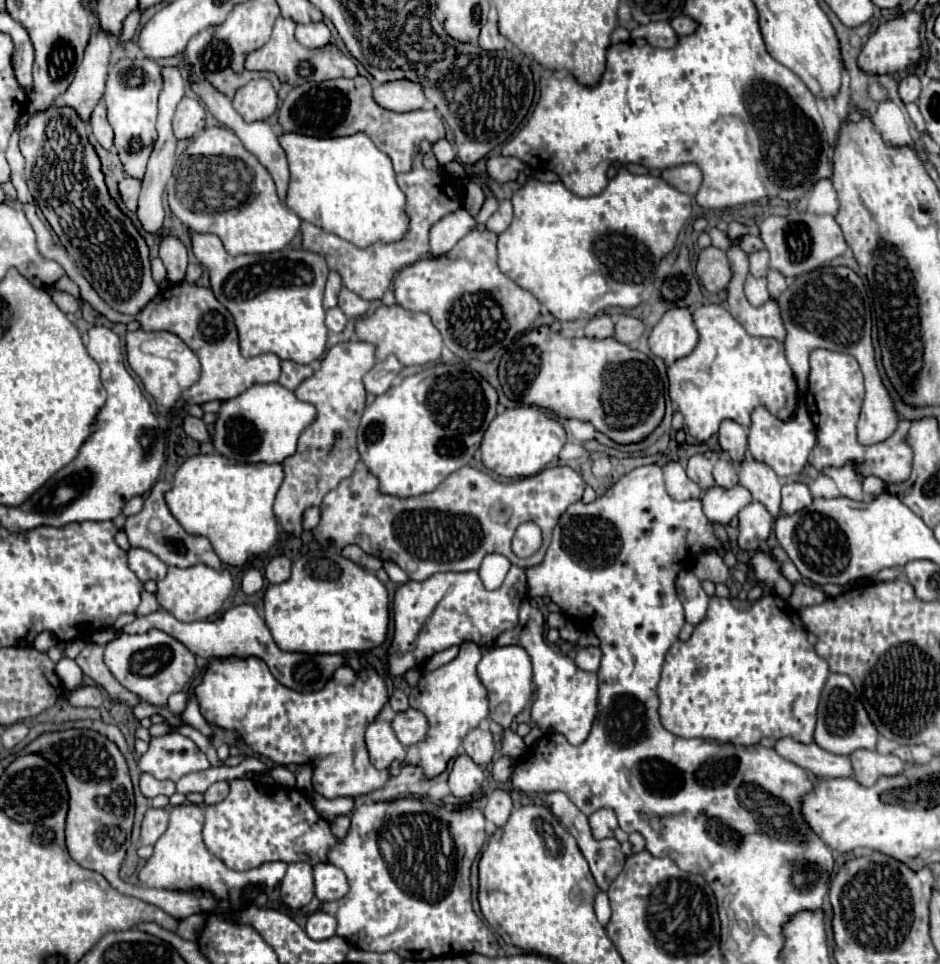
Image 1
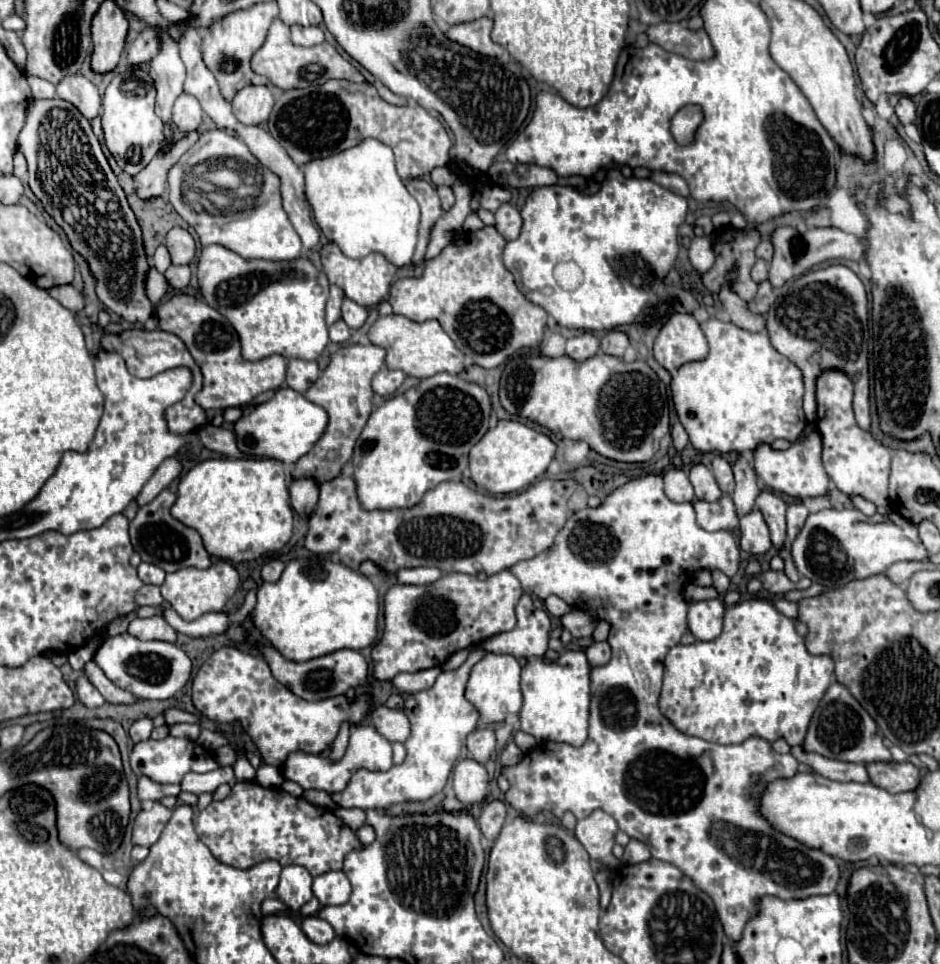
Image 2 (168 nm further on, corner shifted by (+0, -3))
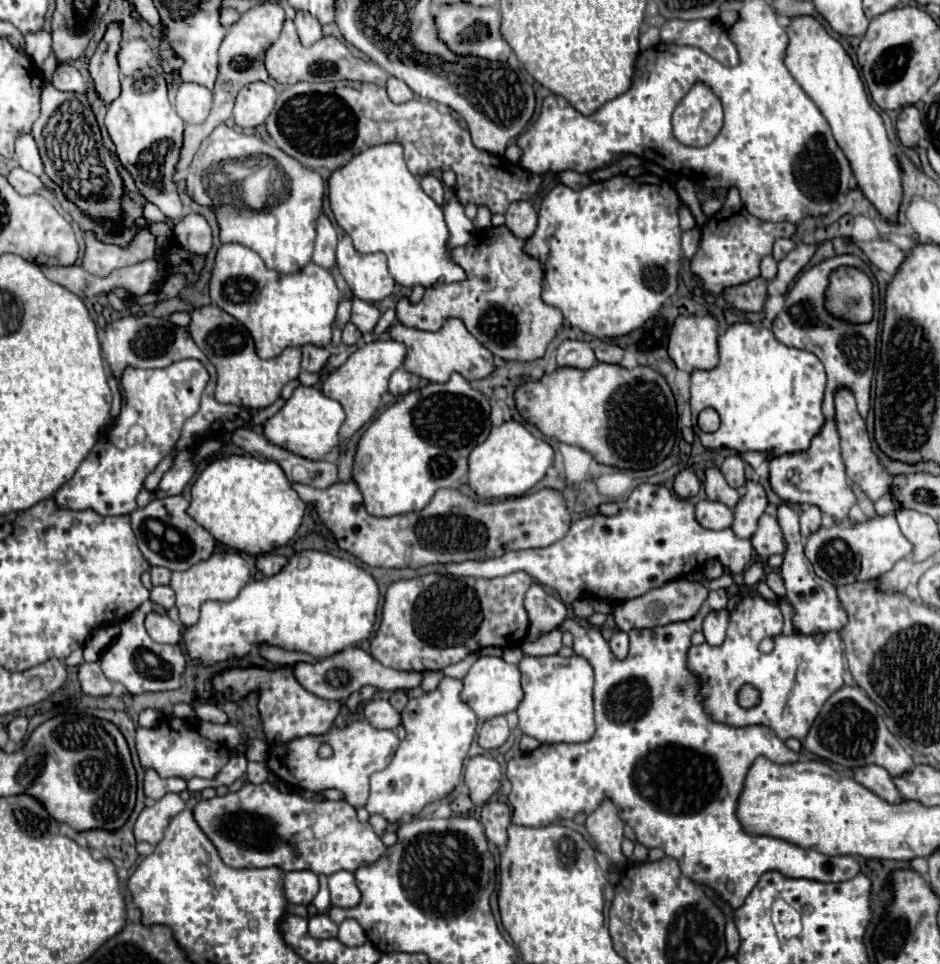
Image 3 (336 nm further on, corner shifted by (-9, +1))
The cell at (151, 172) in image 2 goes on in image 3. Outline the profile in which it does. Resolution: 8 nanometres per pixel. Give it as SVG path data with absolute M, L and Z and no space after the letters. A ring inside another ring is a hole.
M260 3L256 5L256 9L248 9L238 23L234 23L228 29L228 35L224 37L222 45L220 45L220 53L218 53L218 79L214 83L214 107L210 111L210 115L206 117L204 123L200 125L186 125L184 129L184 147L180 153L180 161L176 165L176 169L184 169L190 165L196 149L200 147L202 139L206 139L210 135L210 131L224 123L226 119L232 117L232 107L234 107L234 99L238 95L238 91L246 85L246 83L254 83L254 81L268 81L268 71L264 67L264 53L266 49L278 39L280 29L286 21L286 13L282 9L280 3Z

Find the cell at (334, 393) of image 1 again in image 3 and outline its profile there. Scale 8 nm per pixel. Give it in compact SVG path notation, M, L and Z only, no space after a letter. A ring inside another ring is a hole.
M380 339L366 343L364 347L358 347L340 369L328 373L328 377L322 383L322 393L330 399L336 399L346 411L346 421L340 429L340 437L344 441L350 439L364 423L372 419L372 415L380 405L382 395L388 391L390 375L402 367L404 359L406 359L406 347L402 343L394 339Z

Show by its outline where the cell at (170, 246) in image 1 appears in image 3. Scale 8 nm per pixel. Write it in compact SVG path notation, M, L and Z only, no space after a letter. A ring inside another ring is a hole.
M188 213L182 217L174 227L174 235L190 253L206 255L212 249L212 229L200 213Z

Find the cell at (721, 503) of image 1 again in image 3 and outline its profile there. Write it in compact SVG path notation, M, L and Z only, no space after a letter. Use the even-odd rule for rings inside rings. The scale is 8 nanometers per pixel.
M698 501L694 507L694 515L696 521L704 527L704 529L726 529L732 525L732 509L722 505L722 503L714 503L714 501Z

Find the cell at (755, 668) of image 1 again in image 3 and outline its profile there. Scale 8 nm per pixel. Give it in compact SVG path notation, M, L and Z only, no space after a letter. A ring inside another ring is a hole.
M760 595L744 597L738 603L730 615L726 641L720 647L710 647L706 643L690 647L688 667L702 679L704 707L714 721L734 727L764 725L782 741L790 737L804 739L824 701L844 685L844 649L840 635L832 631L826 633L822 641L798 633L784 635L778 605ZM766 635L776 641L774 651L768 655L758 651ZM746 683L754 685L762 697L760 705L754 709L742 709L736 703L736 693Z

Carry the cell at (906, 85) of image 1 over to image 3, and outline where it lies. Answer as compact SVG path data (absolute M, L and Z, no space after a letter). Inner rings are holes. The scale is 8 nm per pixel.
M908 105L900 111L898 123L896 123L896 133L904 147L918 149L918 129L922 126L922 114L916 107Z

